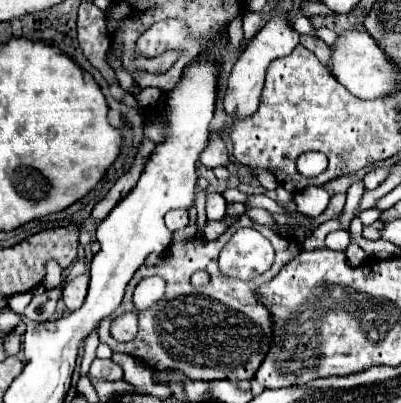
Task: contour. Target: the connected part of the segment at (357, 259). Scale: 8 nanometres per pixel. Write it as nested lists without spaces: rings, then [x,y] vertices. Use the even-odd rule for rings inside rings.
[[[350,243],[350,245],[348,245],[348,249],[346,249],[344,253],[346,253],[346,257],[348,257],[350,265],[362,265],[362,263],[366,261],[366,253],[364,253],[358,245],[354,245],[354,243]]]

